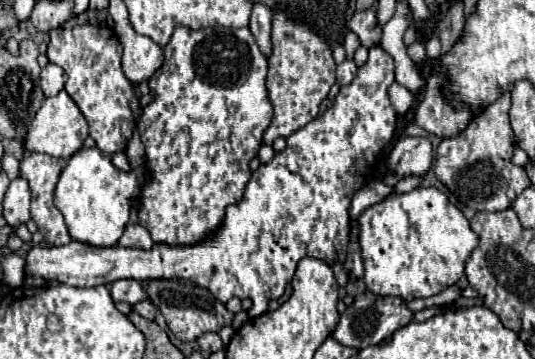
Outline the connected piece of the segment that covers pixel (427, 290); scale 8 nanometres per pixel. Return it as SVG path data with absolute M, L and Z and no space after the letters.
M414 188L406 194L390 194L386 200L366 208L360 218L360 248L364 260L364 282L378 296L400 296L404 300L428 298L458 282L464 274L464 262L478 244L464 214L448 202L436 188Z

